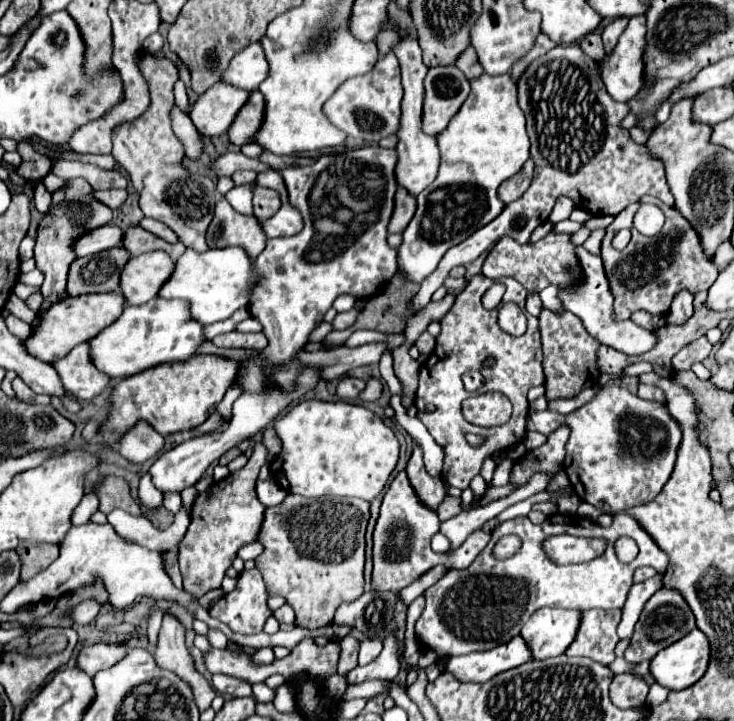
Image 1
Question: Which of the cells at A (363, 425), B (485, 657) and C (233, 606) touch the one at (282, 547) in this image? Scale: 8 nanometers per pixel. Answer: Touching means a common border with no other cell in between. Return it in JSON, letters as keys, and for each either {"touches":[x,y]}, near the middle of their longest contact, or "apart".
{"A":{"touches":[329,495]},"B":"apart","C":{"touches":[263,580]}}

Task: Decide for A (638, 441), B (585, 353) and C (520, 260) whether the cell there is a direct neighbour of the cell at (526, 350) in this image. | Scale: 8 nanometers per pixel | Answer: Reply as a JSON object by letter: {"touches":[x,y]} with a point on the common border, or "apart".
{"A":{"touches":[526,420]},"B":{"touches":[542,352]},"C":{"touches":[487,277]}}

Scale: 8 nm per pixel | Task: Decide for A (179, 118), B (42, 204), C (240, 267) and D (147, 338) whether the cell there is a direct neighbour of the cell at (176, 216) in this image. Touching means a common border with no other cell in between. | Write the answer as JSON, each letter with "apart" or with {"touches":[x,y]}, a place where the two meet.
{"A":{"touches":[174,132]},"B":"apart","C":{"touches":[197,250]},"D":"apart"}

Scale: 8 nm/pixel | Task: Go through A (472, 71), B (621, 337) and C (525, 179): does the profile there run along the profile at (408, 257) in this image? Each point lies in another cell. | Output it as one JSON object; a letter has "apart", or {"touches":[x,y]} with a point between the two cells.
{"A":{"touches":[477,76]},"B":"apart","C":{"touches":[510,178]}}

